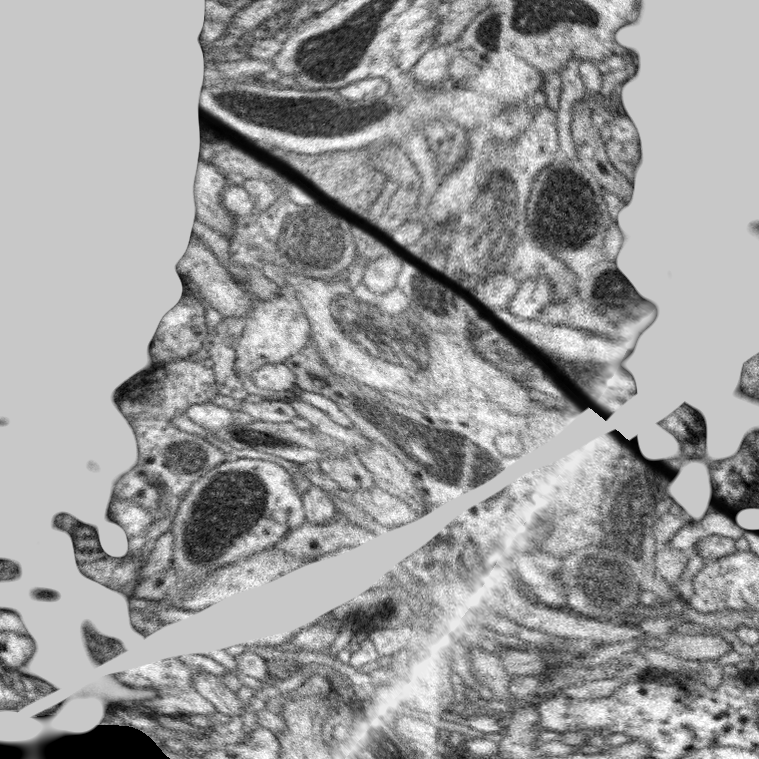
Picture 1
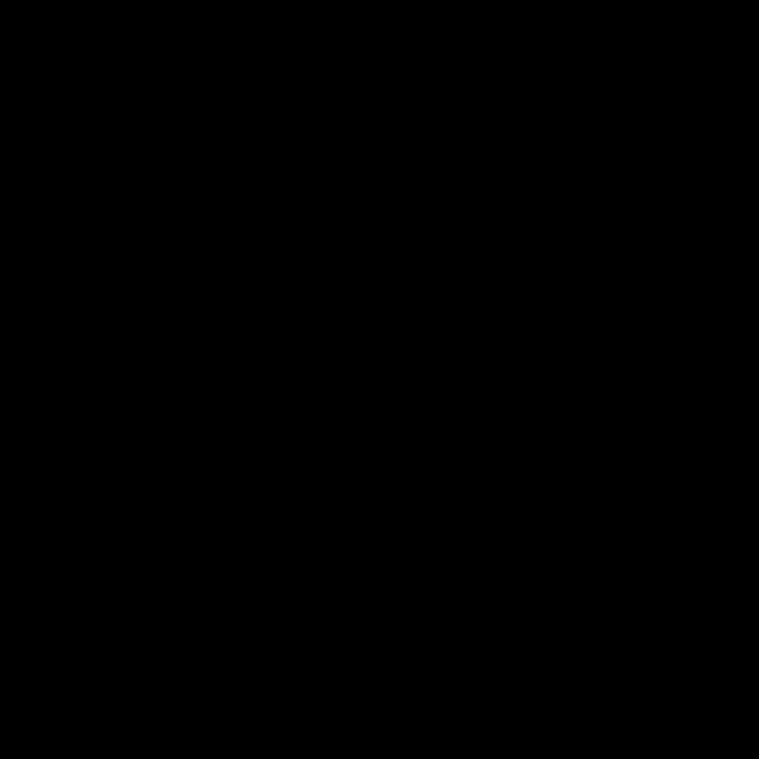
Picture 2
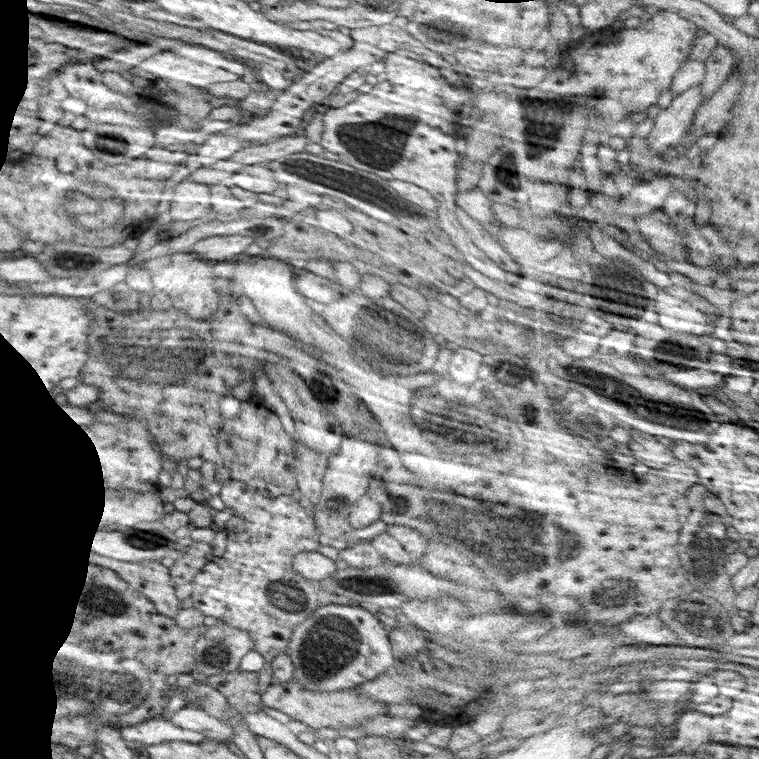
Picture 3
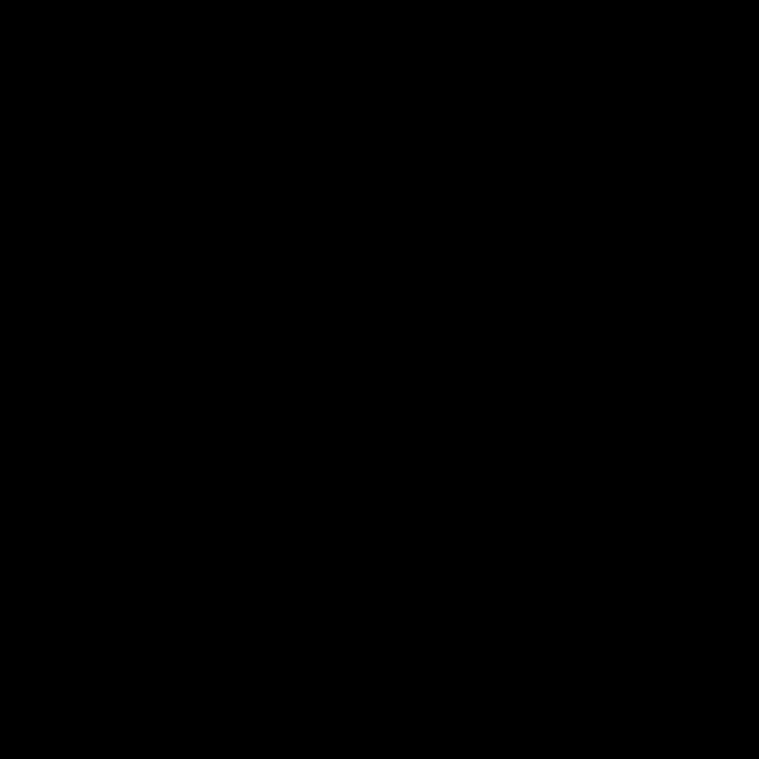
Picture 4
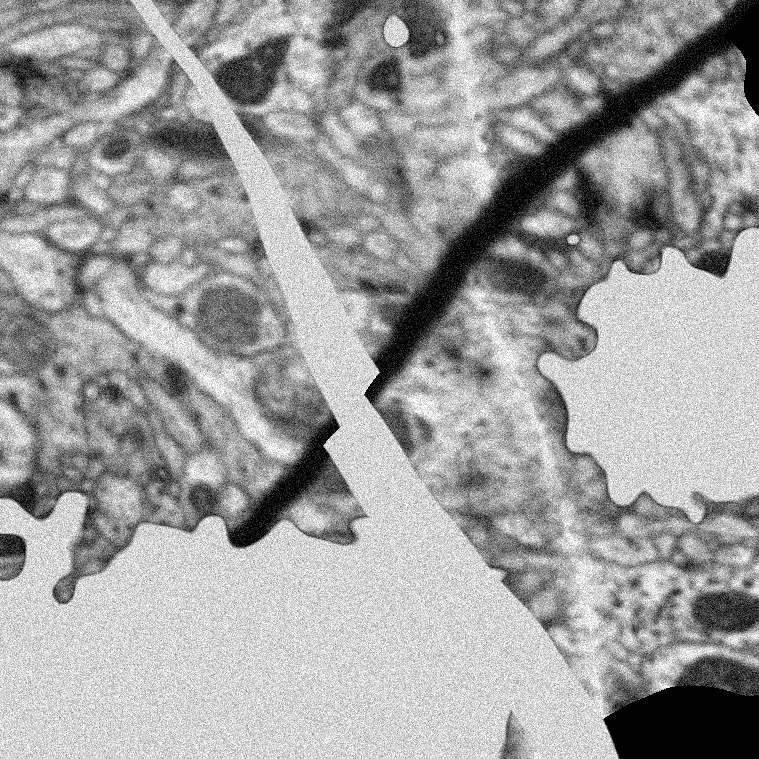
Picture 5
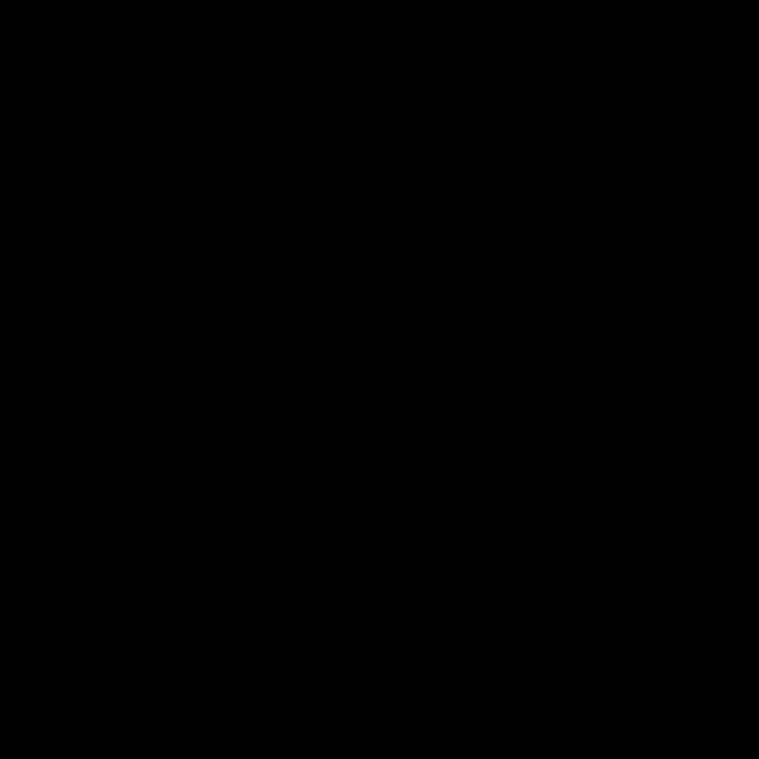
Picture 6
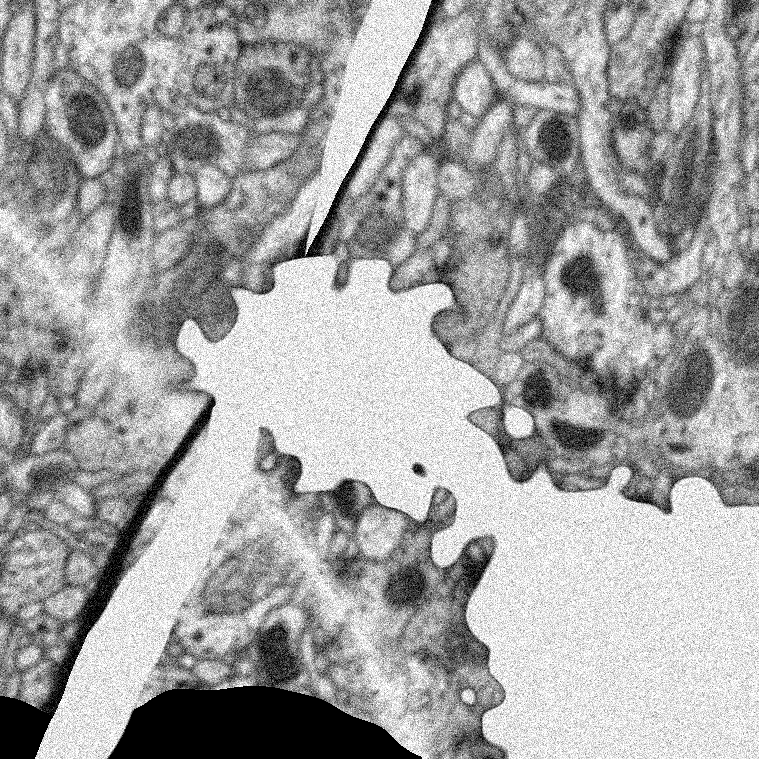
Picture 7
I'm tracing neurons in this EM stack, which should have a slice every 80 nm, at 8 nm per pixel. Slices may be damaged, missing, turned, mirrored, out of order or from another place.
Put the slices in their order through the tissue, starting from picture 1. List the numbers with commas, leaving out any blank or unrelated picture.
1, 3, 5, 7

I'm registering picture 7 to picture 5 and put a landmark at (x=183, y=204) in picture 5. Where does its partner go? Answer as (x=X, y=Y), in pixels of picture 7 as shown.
(x=489, y=204)

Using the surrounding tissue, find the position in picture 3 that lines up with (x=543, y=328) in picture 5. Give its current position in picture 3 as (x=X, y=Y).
(x=693, y=457)

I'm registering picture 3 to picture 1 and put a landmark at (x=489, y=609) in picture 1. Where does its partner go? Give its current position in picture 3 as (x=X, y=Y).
(x=610, y=665)

